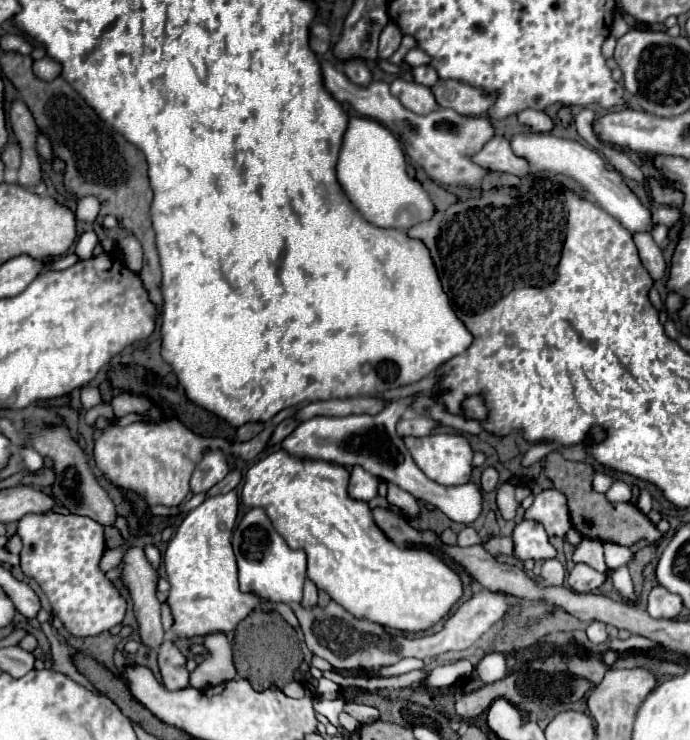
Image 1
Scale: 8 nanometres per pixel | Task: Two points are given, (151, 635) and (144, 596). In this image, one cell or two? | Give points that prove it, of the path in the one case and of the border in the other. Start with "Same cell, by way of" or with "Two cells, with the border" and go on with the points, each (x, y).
Same cell, by way of (154, 617)

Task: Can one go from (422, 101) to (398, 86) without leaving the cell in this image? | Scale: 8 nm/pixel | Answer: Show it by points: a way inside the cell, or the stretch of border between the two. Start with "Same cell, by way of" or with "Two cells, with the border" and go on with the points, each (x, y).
Same cell, by way of (403, 84)

